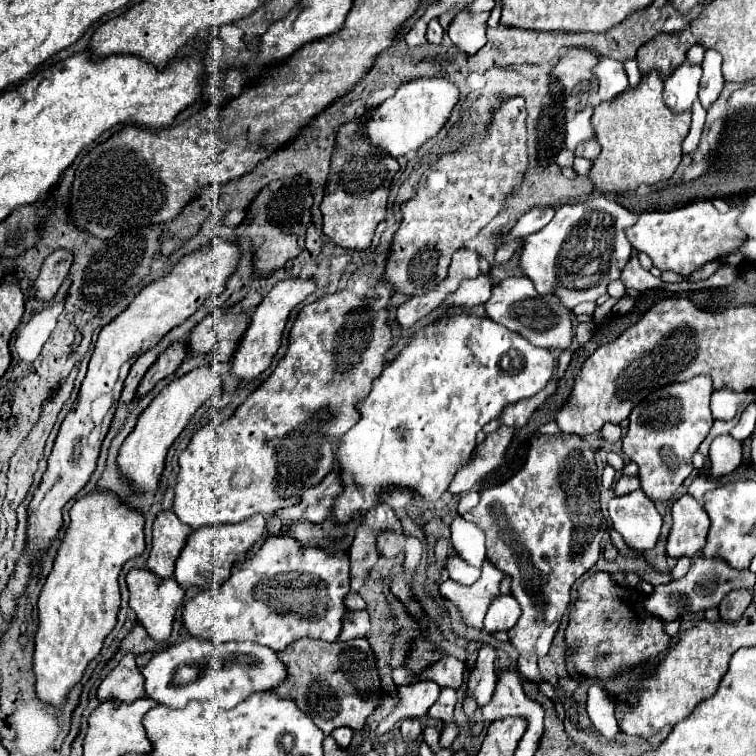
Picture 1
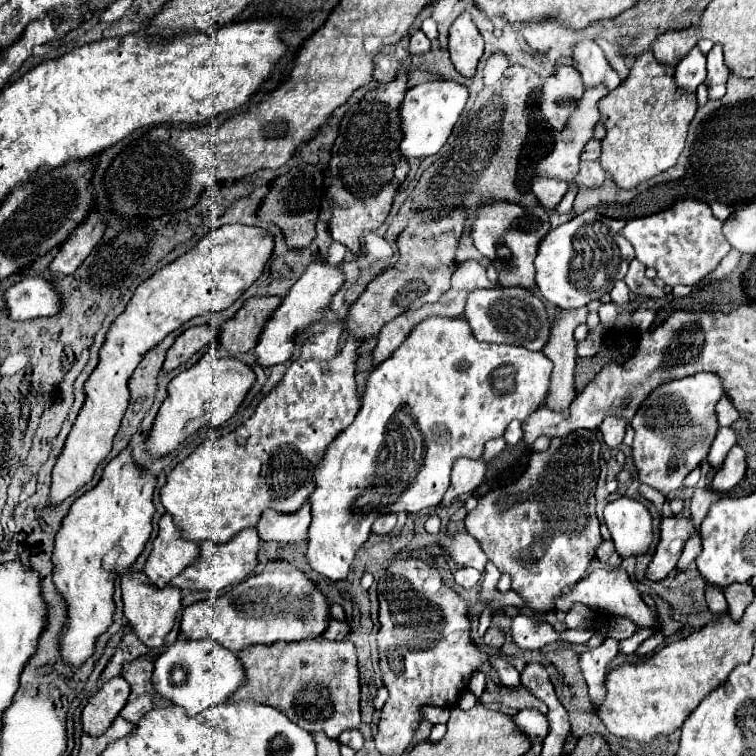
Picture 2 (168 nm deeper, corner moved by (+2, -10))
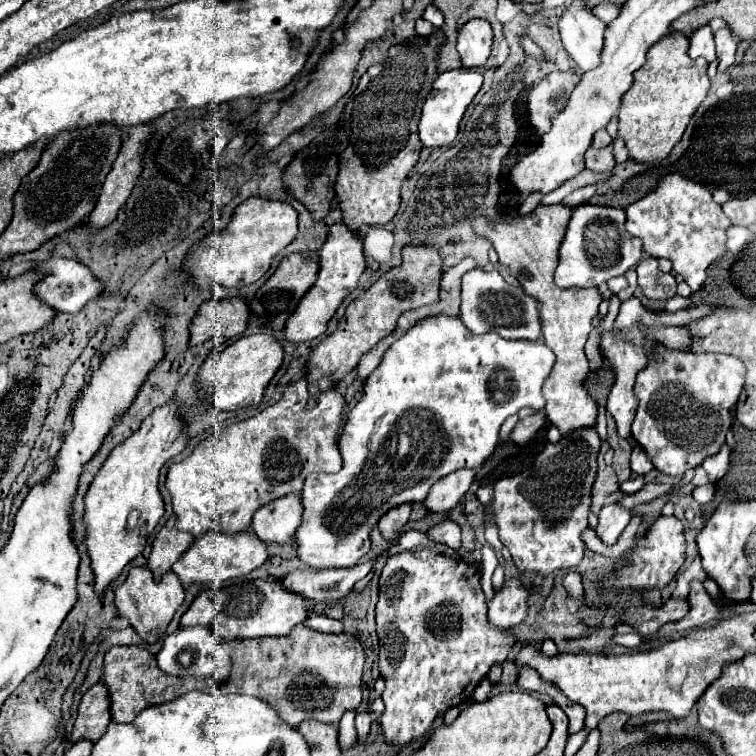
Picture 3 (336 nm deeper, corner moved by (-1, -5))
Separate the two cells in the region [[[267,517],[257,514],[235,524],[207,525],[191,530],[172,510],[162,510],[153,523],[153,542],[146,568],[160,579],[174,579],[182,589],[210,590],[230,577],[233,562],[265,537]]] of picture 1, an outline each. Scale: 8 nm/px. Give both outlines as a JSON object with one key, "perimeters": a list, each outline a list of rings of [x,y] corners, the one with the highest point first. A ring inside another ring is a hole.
{"perimeters":[[[[162,510],[154,522],[153,542],[146,568],[160,579],[172,579],[177,557],[192,530],[172,510]]],[[[257,514],[235,524],[207,525],[192,530],[183,550],[177,557],[173,579],[182,589],[189,587],[210,590],[219,587],[230,577],[233,562],[245,557],[246,552],[265,537],[267,517]]]]}

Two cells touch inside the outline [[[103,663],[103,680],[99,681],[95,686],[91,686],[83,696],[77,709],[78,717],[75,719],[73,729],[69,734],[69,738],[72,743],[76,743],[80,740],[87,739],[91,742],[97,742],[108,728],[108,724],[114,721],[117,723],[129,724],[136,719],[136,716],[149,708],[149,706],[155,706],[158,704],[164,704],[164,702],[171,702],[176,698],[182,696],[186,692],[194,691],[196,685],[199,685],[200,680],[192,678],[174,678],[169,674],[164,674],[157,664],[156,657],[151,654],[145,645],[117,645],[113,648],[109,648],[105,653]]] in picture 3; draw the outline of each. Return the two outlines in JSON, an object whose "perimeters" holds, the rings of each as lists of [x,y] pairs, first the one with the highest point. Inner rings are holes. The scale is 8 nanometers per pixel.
{"perimeters":[[[[117,645],[109,648],[105,654],[102,681],[110,691],[112,720],[117,723],[129,724],[145,708],[171,702],[186,692],[194,691],[196,685],[201,683],[194,677],[174,678],[164,674],[155,655],[151,654],[145,645]]],[[[99,681],[81,696],[81,701],[77,706],[78,717],[69,734],[72,743],[83,739],[95,743],[104,736],[108,724],[113,721],[109,693],[104,681]]]]}

